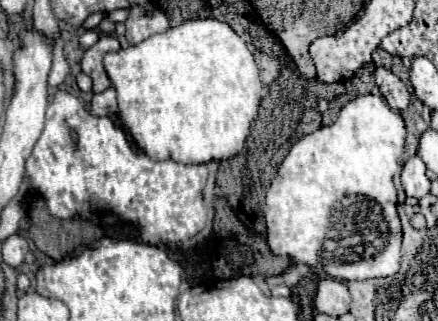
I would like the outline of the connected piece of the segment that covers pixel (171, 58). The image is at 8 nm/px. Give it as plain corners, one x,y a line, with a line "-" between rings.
194,19
194,21
186,21
178,27
170,27
164,33
156,33
150,35
148,39
144,39
138,45
130,45
128,49
120,49
116,53
108,53
104,57
104,69
112,81
112,87
118,93
118,109
120,109
120,117
124,127
130,131
134,143
154,161
178,161
184,165
202,165
202,163
210,163
210,161
226,161
232,159
234,155
246,150
246,137
250,133
250,125
256,119
258,113
258,105
260,105
260,77
258,77
258,65
254,61
254,55
248,51
246,43
232,31
232,27
228,27
226,23
218,21
218,19

